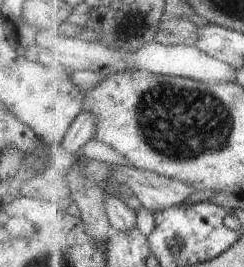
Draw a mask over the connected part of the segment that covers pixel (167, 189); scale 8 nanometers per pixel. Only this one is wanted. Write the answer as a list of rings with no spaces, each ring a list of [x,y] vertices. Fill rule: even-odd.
[[[114,164],[111,165],[115,168],[115,173],[110,179],[116,179],[118,182],[130,185],[134,189],[134,192],[141,198],[144,207],[153,216],[155,216],[156,211],[186,202],[197,191],[197,188],[193,184],[188,184],[180,179],[164,176],[152,171],[145,171],[134,166],[122,167]]]

